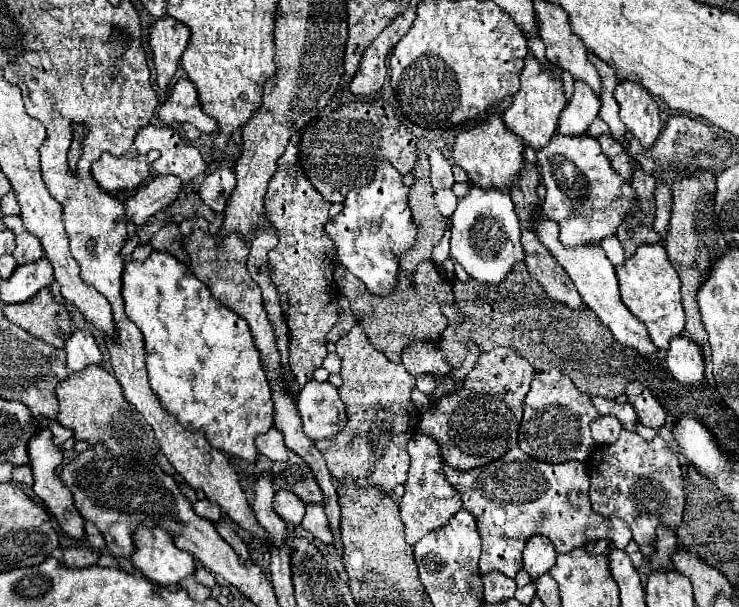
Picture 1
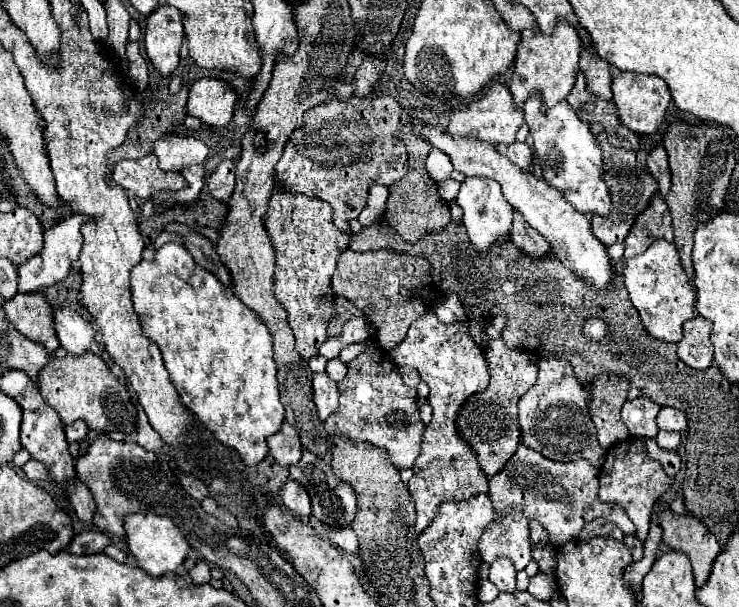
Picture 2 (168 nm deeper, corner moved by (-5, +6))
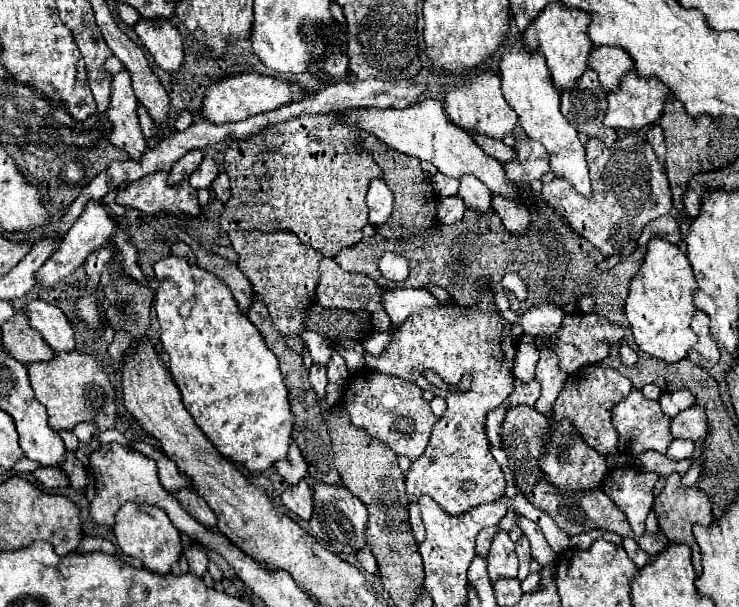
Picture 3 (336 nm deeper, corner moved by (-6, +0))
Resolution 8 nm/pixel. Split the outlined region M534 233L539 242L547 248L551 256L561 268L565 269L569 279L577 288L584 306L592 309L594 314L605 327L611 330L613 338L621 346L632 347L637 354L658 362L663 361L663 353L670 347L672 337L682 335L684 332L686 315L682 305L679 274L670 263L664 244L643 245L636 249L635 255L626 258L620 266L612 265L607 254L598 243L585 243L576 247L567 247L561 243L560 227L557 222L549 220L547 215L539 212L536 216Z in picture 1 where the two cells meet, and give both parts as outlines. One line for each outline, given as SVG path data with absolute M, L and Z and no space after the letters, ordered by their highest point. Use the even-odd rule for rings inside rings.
M539 212L536 216L534 233L558 265L565 269L569 279L573 281L577 288L584 306L592 309L594 314L597 314L599 321L611 330L613 338L621 343L621 346L632 347L634 351L637 351L637 354L643 355L652 361L663 361L663 353L651 341L644 323L639 321L635 315L632 315L621 300L615 266L607 259L607 254L602 250L600 244L585 243L576 247L563 245L560 240L560 227L557 222L549 220L543 212Z
M664 244L643 245L635 255L615 266L620 297L627 309L635 315L649 333L649 337L661 353L667 352L672 337L684 332L686 315L682 305L679 274L670 263Z

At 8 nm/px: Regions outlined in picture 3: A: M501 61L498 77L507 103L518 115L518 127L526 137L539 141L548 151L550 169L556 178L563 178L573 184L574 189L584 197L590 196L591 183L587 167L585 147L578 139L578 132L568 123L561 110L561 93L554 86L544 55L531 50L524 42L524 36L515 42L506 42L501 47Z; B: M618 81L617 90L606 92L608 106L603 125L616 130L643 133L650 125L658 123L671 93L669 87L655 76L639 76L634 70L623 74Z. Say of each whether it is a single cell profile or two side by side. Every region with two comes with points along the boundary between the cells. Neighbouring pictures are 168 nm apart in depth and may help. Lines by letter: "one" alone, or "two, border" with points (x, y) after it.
A: one
B: one

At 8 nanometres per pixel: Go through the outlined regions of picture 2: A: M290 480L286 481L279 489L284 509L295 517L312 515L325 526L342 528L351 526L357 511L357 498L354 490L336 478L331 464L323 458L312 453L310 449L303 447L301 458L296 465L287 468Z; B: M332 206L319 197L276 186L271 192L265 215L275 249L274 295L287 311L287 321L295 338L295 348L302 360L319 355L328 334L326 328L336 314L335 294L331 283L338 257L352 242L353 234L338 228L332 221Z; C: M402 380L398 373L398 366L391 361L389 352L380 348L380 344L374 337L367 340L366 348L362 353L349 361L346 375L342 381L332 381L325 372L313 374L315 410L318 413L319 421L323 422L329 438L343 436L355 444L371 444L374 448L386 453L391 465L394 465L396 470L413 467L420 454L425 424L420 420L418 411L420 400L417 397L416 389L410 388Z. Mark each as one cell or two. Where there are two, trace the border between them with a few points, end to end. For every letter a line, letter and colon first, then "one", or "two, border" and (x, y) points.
A: two, border (290, 480), (295, 480), (309, 496), (311, 513)
B: one
C: two, border (337, 382), (336, 385), (339, 393), (337, 408), (323, 422)

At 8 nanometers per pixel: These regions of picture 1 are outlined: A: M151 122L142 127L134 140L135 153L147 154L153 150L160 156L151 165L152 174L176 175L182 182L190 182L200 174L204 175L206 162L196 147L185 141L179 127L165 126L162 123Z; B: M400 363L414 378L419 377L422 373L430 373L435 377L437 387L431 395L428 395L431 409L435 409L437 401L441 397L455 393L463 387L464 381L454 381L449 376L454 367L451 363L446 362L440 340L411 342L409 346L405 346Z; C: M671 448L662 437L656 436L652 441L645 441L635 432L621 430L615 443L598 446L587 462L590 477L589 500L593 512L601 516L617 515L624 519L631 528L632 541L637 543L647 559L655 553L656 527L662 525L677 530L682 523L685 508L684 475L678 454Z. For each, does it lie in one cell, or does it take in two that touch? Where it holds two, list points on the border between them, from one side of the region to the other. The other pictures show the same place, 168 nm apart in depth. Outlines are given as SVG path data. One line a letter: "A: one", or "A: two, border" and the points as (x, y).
A: one
B: one
C: one

